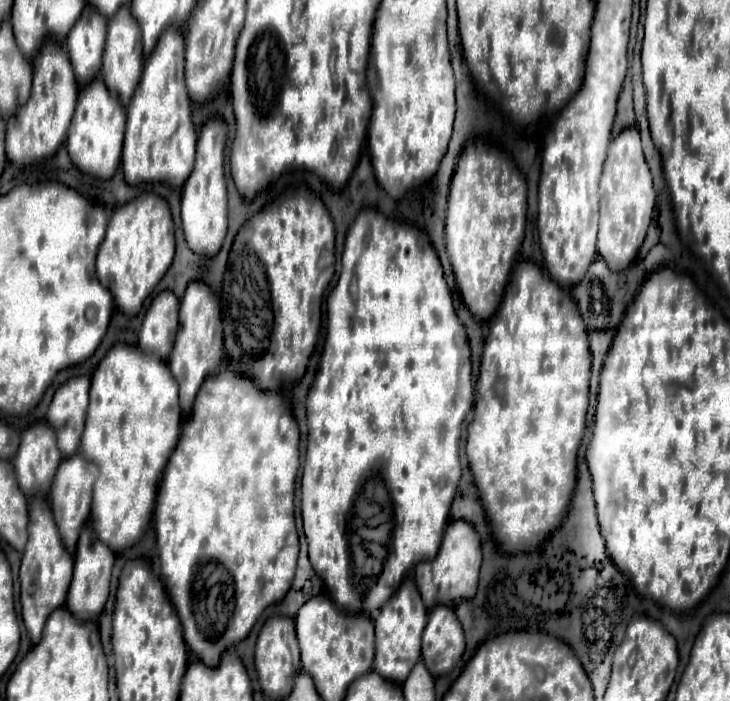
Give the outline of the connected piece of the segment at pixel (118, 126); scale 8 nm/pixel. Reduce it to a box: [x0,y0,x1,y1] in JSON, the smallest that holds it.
[66,76,124,180]

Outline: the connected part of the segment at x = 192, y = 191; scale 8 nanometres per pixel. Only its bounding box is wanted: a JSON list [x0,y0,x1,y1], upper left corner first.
[182,120,228,258]

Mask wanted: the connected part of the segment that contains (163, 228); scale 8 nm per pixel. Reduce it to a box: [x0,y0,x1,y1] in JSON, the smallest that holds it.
[96,194,174,316]

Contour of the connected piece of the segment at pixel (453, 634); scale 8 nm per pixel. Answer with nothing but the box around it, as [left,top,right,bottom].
[422,606,464,676]

